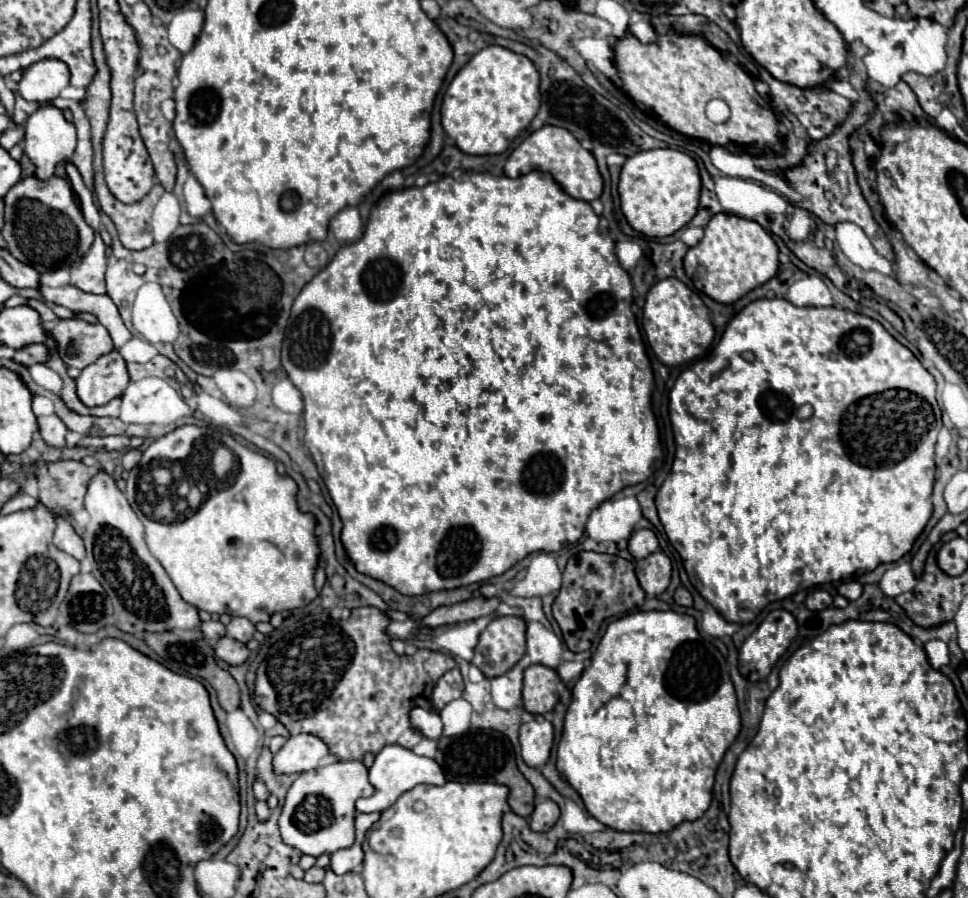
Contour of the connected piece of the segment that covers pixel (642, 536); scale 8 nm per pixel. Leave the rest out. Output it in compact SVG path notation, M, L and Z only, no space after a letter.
M638 529L632 533L628 549L634 559L644 559L646 555L650 555L658 549L658 539L650 529Z

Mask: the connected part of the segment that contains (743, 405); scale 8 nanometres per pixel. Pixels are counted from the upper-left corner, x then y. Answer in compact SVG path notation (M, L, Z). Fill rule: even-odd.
M782 297L752 301L728 323L720 343L706 357L680 373L670 393L670 421L676 439L676 457L670 475L656 493L656 509L670 543L684 561L690 583L730 623L750 623L772 601L816 585L848 581L860 571L874 571L882 563L902 559L910 553L916 537L932 517L934 445L942 427L942 415L936 403L936 381L908 347L898 343L878 321L866 315L836 307L796 307ZM744 351L752 351L756 359L748 363L742 359ZM804 403L814 407L814 415L800 421L796 409Z

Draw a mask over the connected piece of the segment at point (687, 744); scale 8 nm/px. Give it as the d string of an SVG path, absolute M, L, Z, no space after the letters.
M636 611L628 613L616 621L612 621L592 655L590 667L582 673L578 683L572 689L572 703L566 711L564 719L564 733L558 743L558 759L556 767L562 773L562 777L580 793L588 813L602 821L606 827L612 827L616 831L646 831L646 833L660 833L670 831L682 821L694 821L704 815L712 801L712 785L714 785L714 773L720 765L726 749L734 743L736 735L740 731L740 713L736 703L734 685L730 681L728 671L724 671L716 659L712 659L702 643L702 637L696 629L696 621L692 615L676 613L676 611Z

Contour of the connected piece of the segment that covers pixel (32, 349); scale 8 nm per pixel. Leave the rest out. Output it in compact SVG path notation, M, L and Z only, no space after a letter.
M38 343L38 345L28 345L24 349L18 349L16 355L14 355L14 361L22 363L22 365L36 365L36 363L46 363L50 357L50 351L44 343Z

